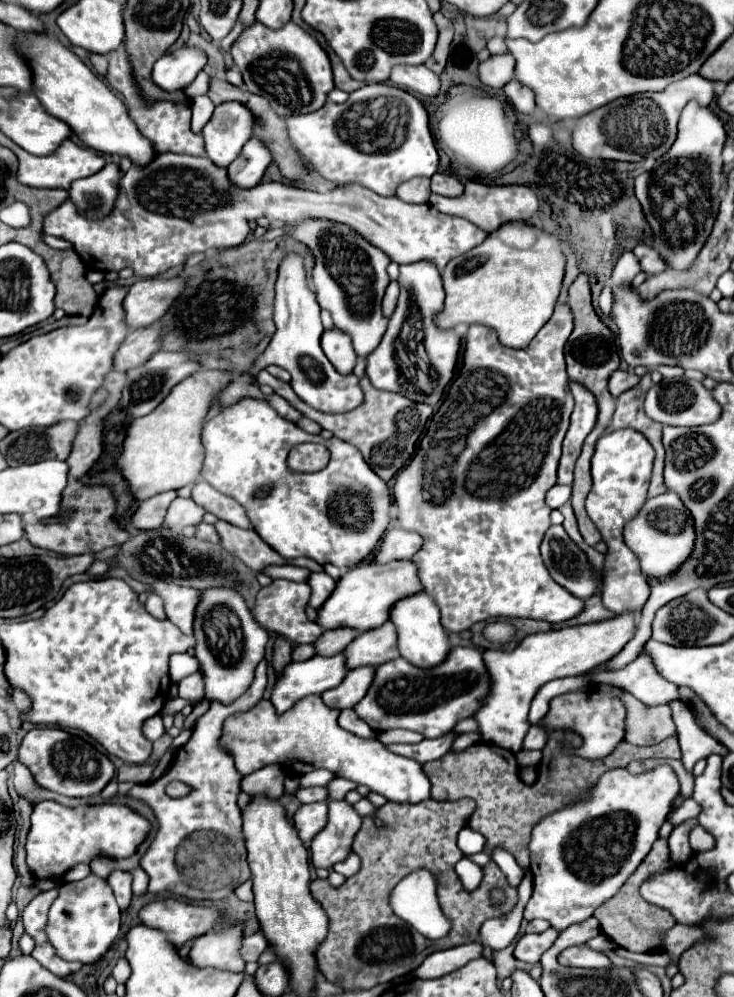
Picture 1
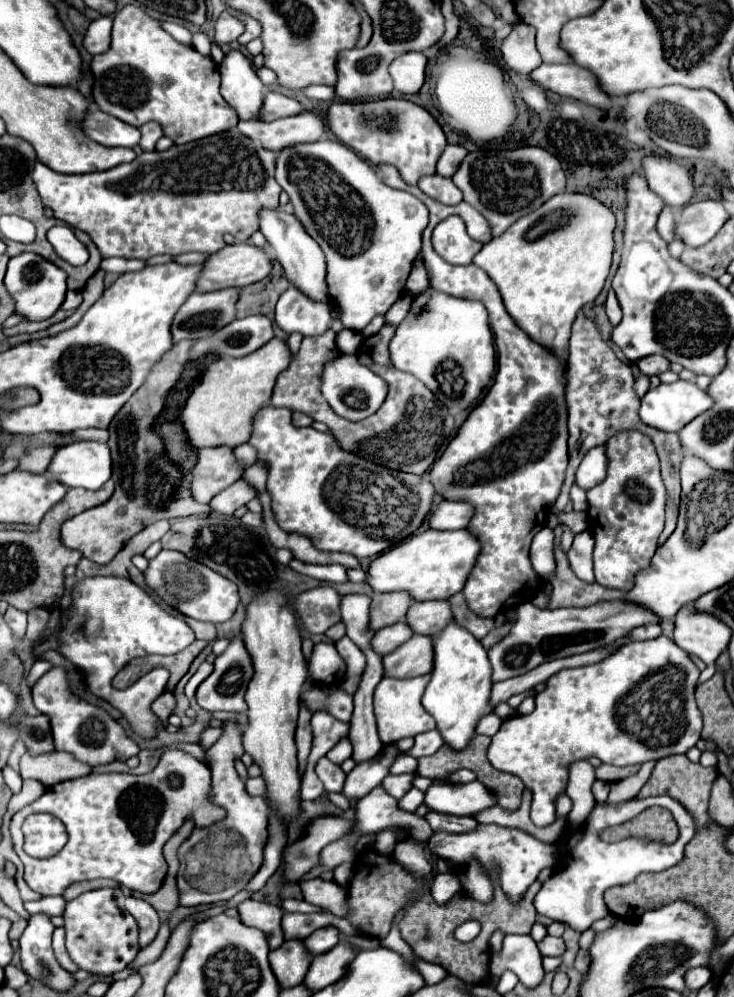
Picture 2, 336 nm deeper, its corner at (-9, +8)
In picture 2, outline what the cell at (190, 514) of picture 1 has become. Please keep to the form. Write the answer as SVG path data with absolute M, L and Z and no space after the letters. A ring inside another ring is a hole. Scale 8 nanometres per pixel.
M239 479L235 485L227 487L225 491L221 491L219 495L215 495L211 499L211 507L213 511L217 513L223 513L223 515L233 515L239 507L247 505L251 499L257 497L257 491L243 479Z

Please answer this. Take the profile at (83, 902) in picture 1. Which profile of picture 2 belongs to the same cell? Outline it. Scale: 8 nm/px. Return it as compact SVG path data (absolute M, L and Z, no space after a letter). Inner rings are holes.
M121 889L87 891L67 903L63 917L67 931L67 951L79 969L109 977L117 971L123 971L139 953L137 925L125 909L125 895Z

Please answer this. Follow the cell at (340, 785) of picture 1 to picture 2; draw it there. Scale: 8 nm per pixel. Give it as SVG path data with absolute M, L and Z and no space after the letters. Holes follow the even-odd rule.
M399 755L395 759L395 765L391 767L391 773L397 773L397 775L401 775L401 773L415 773L415 769L417 769L417 759L415 757Z

